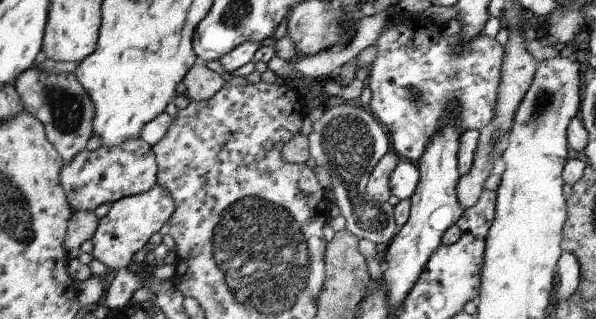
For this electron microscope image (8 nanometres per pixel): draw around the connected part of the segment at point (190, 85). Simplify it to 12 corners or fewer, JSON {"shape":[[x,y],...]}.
{"shape":[[197,61],[183,78],[193,101],[211,99],[227,77]]}

